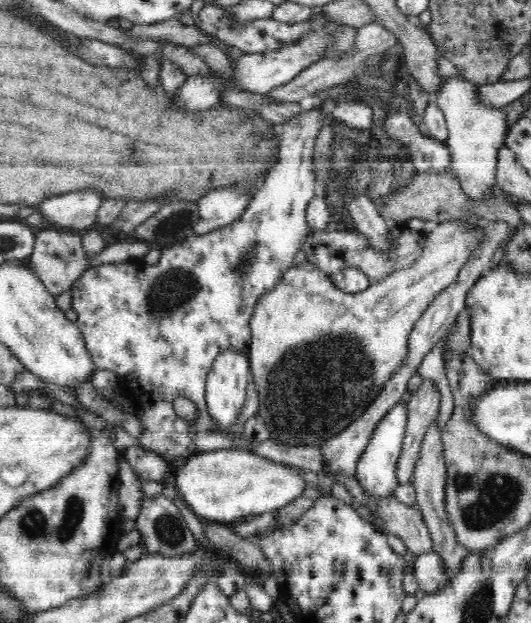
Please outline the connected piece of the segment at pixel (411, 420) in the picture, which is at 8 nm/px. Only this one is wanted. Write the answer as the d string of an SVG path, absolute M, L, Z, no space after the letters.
M423 379L417 392L410 396L407 409L407 424L402 450L397 462L397 481L405 484L412 480L415 464L419 456L427 428L439 414L441 394L432 379Z

